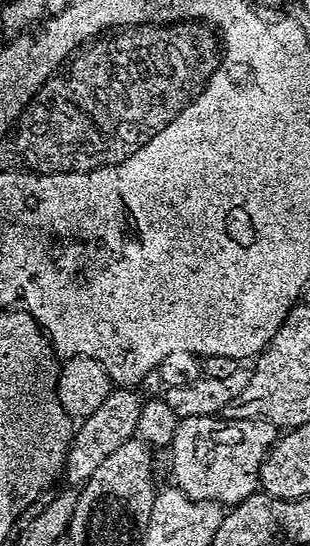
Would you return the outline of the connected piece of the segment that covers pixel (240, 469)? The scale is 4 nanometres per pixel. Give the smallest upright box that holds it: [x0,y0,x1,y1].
[169,415,279,508]

